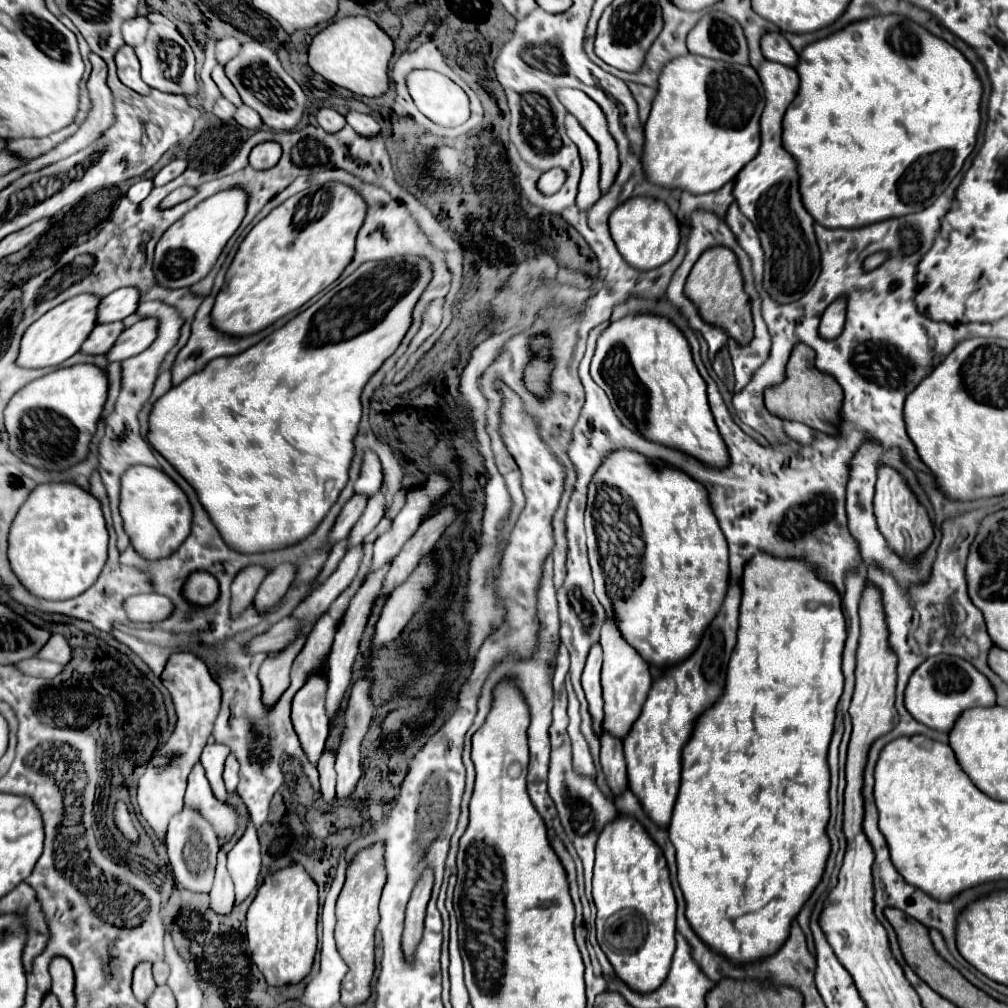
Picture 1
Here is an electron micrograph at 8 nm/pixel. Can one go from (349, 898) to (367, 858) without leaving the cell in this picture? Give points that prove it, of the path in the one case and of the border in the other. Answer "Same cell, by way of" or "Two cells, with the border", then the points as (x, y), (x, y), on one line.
Same cell, by way of (351, 887)

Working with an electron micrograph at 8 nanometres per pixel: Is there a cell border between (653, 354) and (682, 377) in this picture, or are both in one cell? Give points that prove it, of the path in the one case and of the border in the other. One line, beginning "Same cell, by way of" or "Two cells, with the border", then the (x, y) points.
Same cell, by way of (649, 365)

